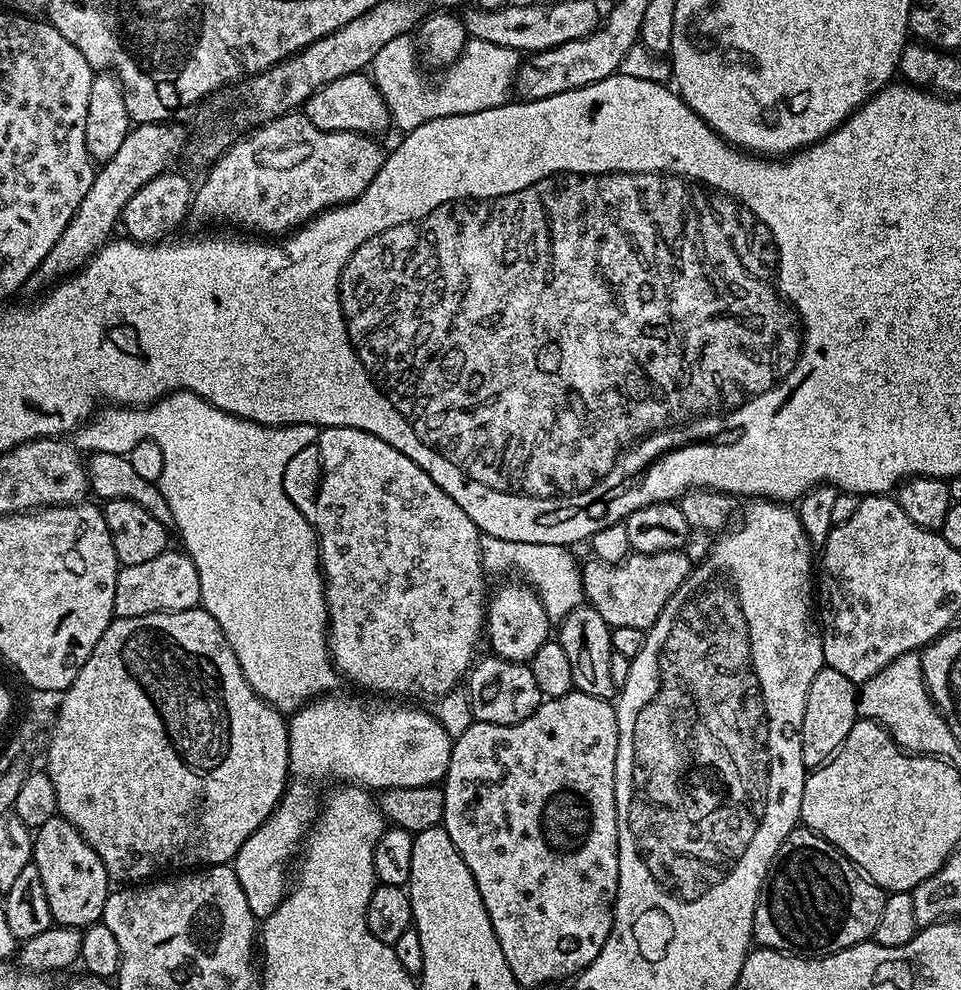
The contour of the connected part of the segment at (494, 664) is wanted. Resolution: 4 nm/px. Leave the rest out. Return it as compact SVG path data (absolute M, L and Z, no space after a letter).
M485 656L485 660L475 661L474 667L466 676L466 695L472 706L473 717L485 724L517 724L530 718L530 714L534 714L542 702L531 667L503 660L500 656Z

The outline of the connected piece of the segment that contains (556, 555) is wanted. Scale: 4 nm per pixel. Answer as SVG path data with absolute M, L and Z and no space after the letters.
M484 536L482 540L482 563L489 573L508 572L513 568L517 577L523 578L535 588L546 614L553 621L563 620L570 610L581 607L584 599L584 578L581 565L571 556L563 544L531 544L530 542L510 542L493 536Z

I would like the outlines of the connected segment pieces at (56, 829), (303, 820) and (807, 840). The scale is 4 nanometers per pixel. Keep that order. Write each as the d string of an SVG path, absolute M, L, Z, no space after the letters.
M54 815L50 822L42 822L42 826L35 829L32 863L38 874L42 874L42 890L46 890L46 902L50 902L50 914L57 925L83 930L103 917L104 903L110 891L108 871L102 858L94 854L67 818Z
M325 694L323 696L317 696L316 699L308 701L307 704L302 705L301 708L291 713L290 719L287 721L288 774L290 779L285 787L283 796L280 797L279 804L276 805L272 814L266 818L266 822L262 822L262 826L258 826L258 830L254 830L254 834L250 834L250 838L246 838L246 842L242 842L242 846L236 855L234 867L238 874L238 882L242 882L242 894L246 894L246 903L250 905L250 910L256 915L257 921L263 922L267 920L270 914L274 914L276 907L284 901L286 885L290 880L290 876L287 876L288 863L291 862L292 855L294 855L294 860L298 849L301 847L302 841L307 837L310 831L310 825L315 821L318 815L318 796L316 800L316 792L312 789L315 784L324 784L327 780L336 780L332 782L343 782L348 786L363 786L368 790L410 788L412 786L430 786L431 784L439 785L441 781L443 781L446 770L450 766L450 754L452 753L452 742L454 738L440 725L439 720L436 719L431 711L423 712L420 708L411 708L410 705L404 704L408 702L398 702L402 704L367 704L366 701L359 700L356 696L336 695L337 694Z
M797 826L782 842L778 854L760 887L758 902L754 910L752 935L761 948L773 948L789 954L815 954L828 956L831 952L846 950L855 944L871 941L876 935L878 918L882 915L882 906L886 893L883 888L868 879L851 860L826 842L817 832L803 826Z

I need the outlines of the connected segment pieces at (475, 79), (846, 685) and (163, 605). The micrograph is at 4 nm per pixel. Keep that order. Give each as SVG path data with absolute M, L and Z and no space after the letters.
M407 35L391 39L386 46L382 46L382 50L378 50L378 54L374 54L370 75L386 102L389 121L395 127L397 124L399 131L405 133L422 126L422 122L427 120L478 114L478 110L490 110L509 103L521 63L521 53L512 48L469 39L460 57L443 69L437 75L440 76L437 80L427 80L424 77L425 69L418 63L417 41Z
M830 667L820 669L814 682L810 682L810 694L806 694L806 710L802 714L802 762L805 769L820 768L836 755L846 734L855 726L858 719L858 685L838 674Z
M166 550L148 562L125 564L116 573L113 613L119 618L134 618L155 612L190 610L200 604L198 570L183 550Z

